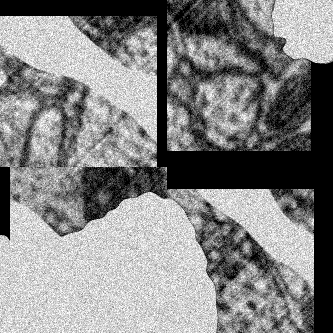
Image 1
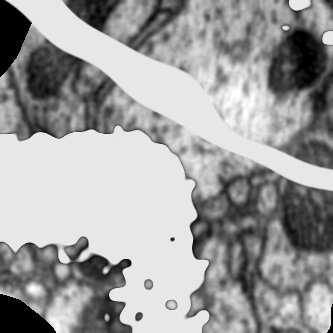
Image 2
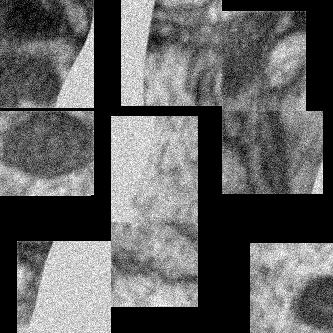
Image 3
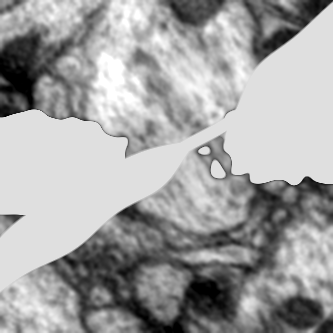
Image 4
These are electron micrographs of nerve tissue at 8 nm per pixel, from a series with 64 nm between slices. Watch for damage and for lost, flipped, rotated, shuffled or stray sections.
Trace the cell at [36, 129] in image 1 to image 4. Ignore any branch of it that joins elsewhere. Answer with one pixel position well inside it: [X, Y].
[51, 97]

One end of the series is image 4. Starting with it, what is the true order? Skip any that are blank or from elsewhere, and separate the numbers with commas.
4, 3, 2, 1

